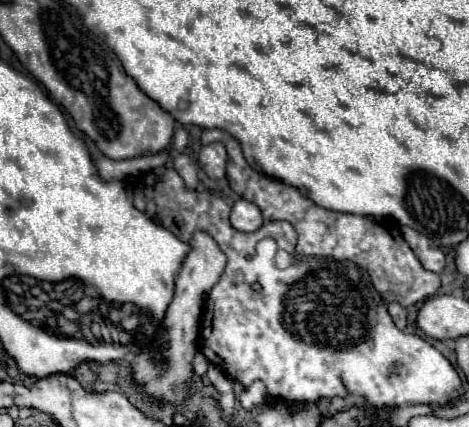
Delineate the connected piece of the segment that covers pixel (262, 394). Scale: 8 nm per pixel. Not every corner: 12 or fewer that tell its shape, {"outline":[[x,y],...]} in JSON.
{"outline":[[255,380],[241,394],[241,406],[251,410],[269,402],[265,384]]}

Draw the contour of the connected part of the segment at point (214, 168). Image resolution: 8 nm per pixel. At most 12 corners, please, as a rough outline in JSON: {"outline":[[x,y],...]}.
{"outline":[[221,142],[201,148],[199,166],[209,178],[223,178],[227,152]]}

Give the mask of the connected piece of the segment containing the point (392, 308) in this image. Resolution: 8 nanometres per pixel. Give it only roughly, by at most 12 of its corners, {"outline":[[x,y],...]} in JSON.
{"outline":[[391,302],[389,314],[397,328],[405,328],[407,310]]}

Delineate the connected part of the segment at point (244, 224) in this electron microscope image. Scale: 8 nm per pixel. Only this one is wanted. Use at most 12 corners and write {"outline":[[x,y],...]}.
{"outline":[[237,200],[231,224],[239,232],[261,228],[261,210],[247,200]]}

